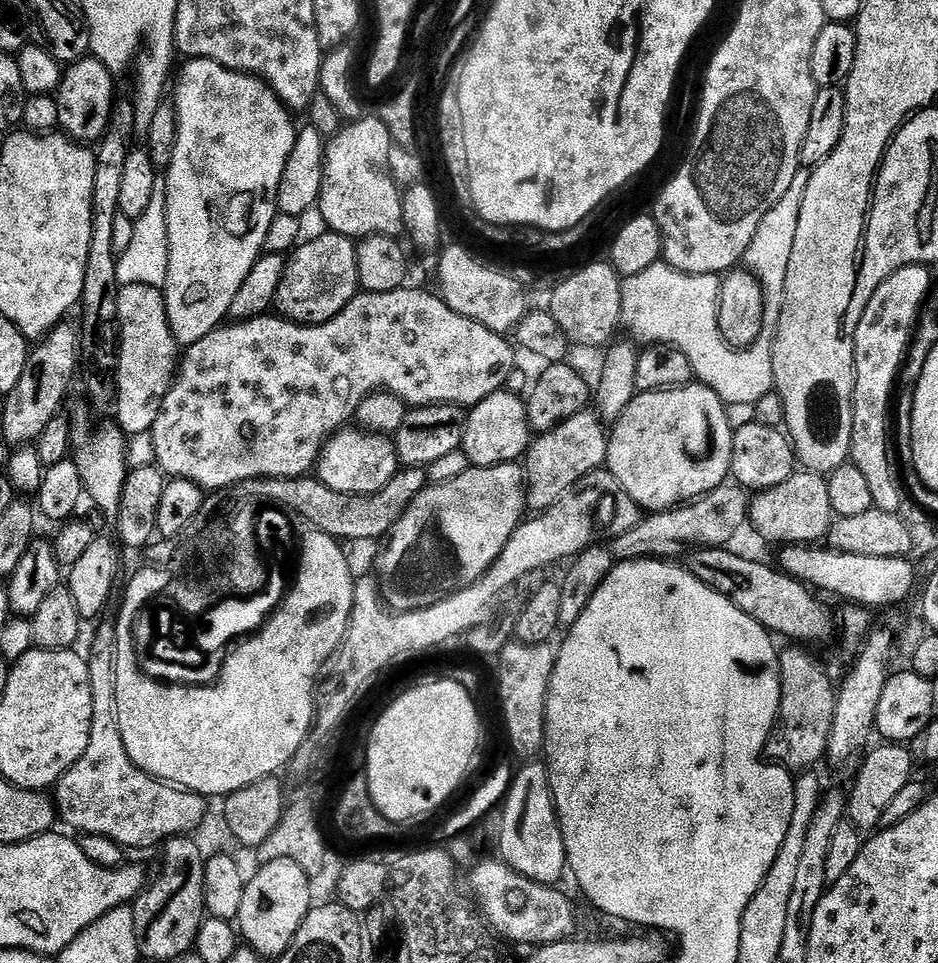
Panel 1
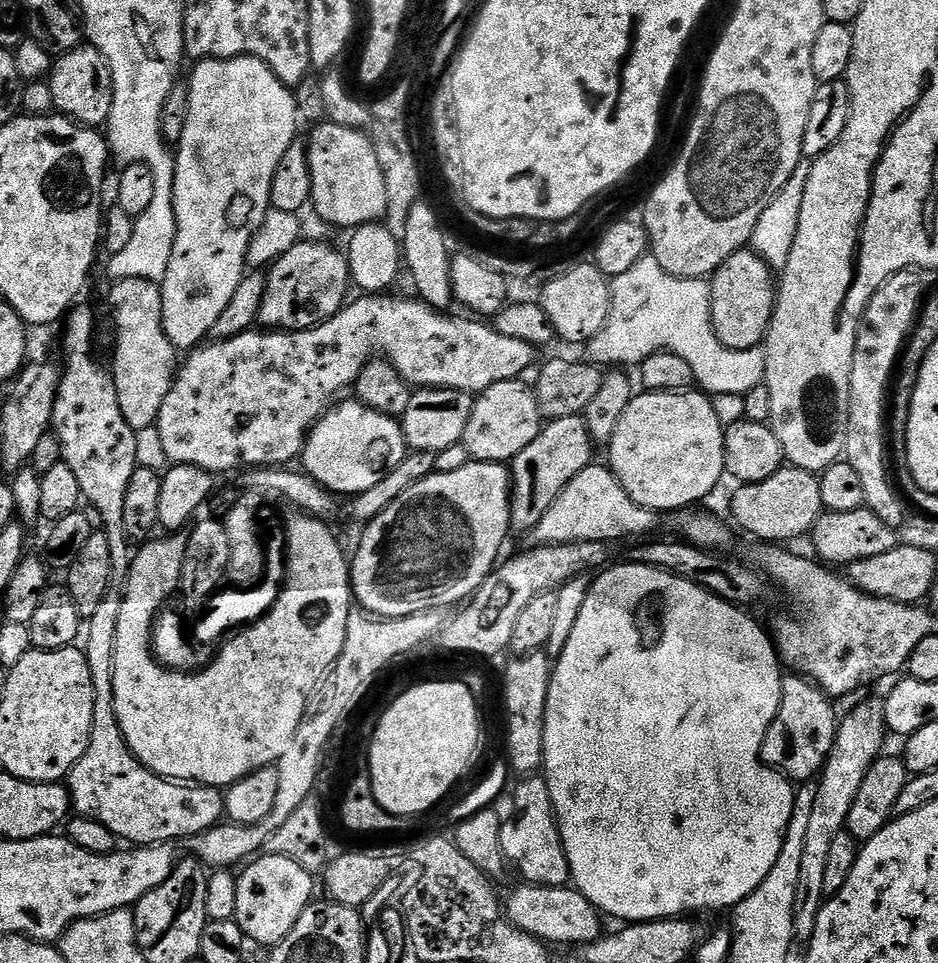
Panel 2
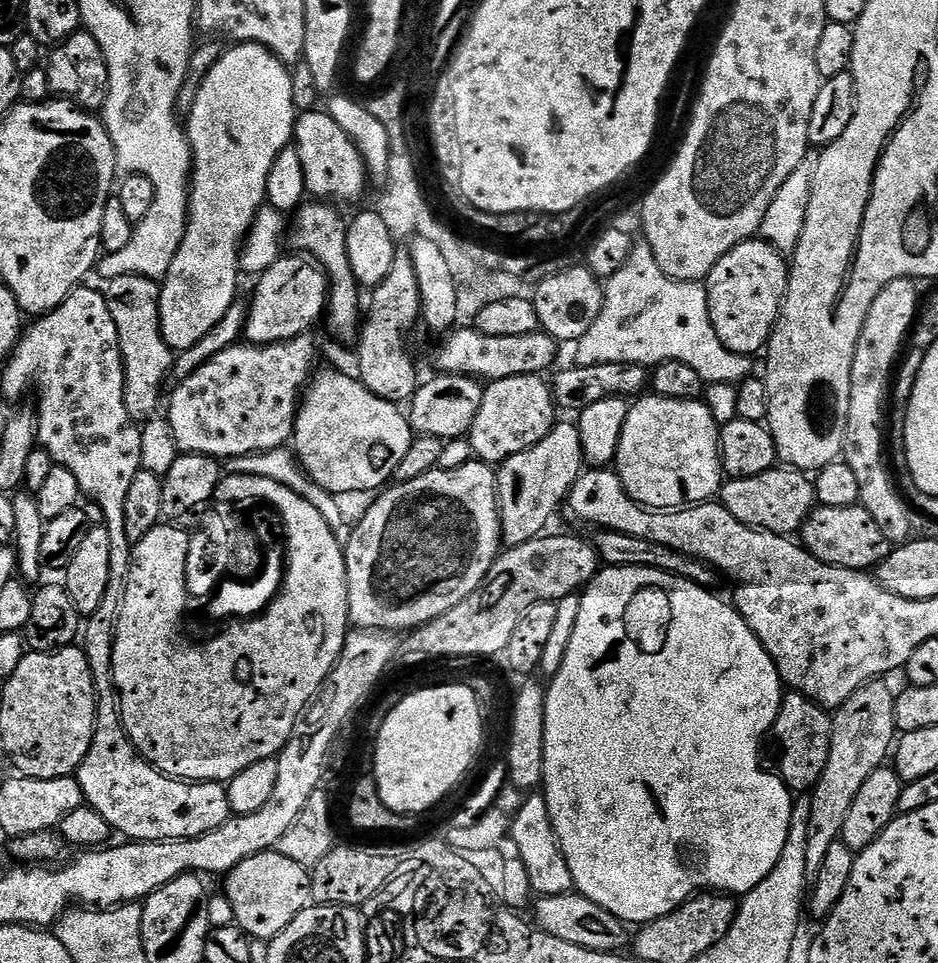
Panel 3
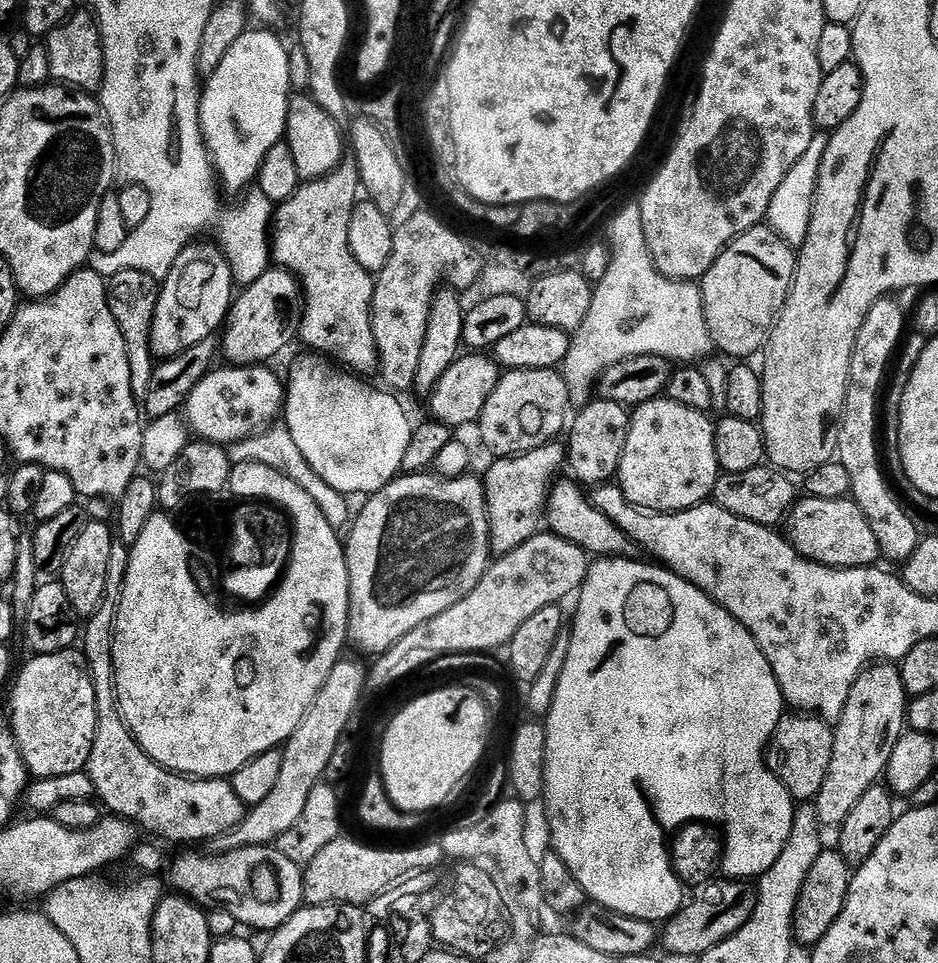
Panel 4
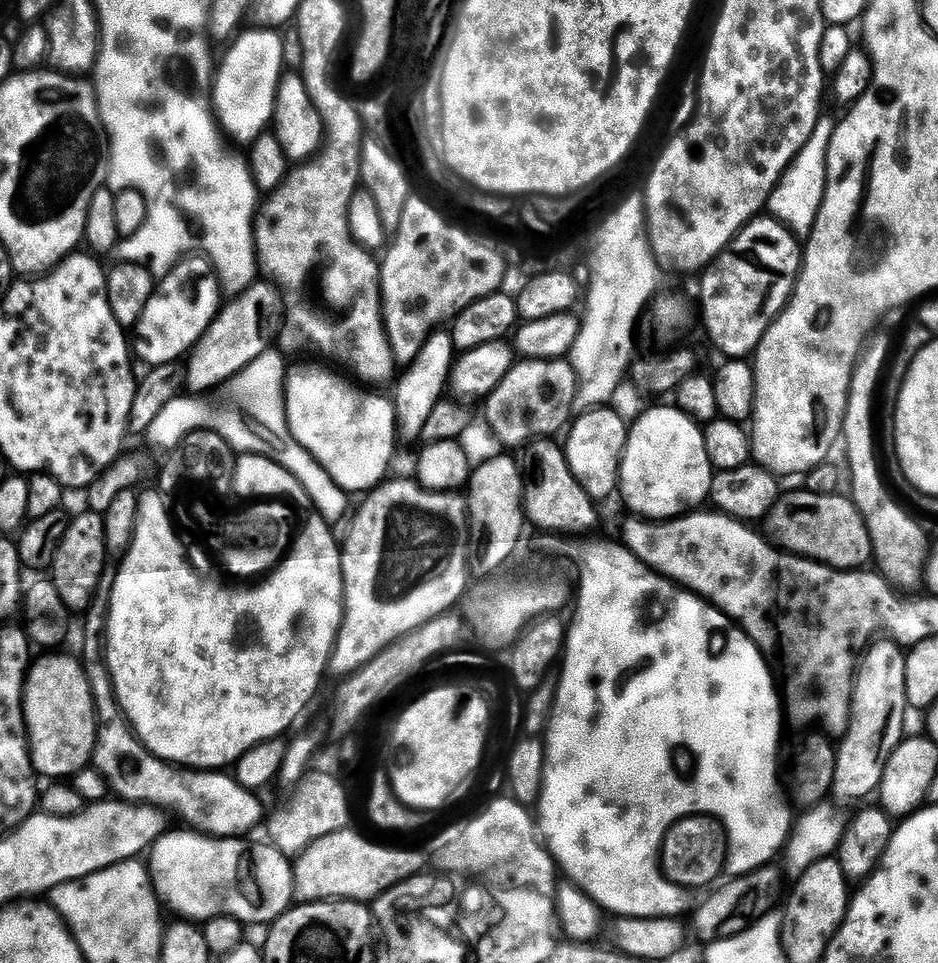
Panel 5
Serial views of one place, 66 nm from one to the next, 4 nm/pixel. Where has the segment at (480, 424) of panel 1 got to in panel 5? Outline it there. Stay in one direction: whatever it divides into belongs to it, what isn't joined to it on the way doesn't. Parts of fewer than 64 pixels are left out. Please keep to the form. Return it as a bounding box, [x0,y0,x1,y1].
[484,359,576,449]

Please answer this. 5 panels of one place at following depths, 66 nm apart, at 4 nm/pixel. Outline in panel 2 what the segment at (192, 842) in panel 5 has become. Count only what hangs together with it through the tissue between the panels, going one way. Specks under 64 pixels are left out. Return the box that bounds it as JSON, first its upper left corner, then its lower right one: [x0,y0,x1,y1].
[236,854,314,946]

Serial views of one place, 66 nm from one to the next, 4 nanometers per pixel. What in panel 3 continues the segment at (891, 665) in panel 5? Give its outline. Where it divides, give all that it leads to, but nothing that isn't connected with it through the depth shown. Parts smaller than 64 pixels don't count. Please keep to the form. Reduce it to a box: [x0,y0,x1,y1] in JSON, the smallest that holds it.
[802,678,898,878]

